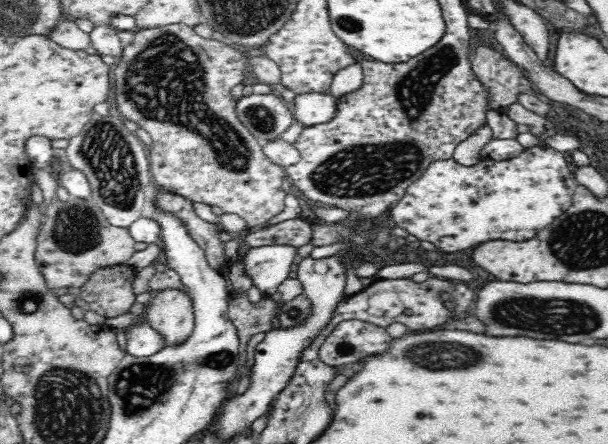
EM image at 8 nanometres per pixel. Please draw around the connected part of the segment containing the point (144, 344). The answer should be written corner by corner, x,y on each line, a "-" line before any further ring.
147,321
139,322
125,330
126,355
147,358
165,347
165,338

